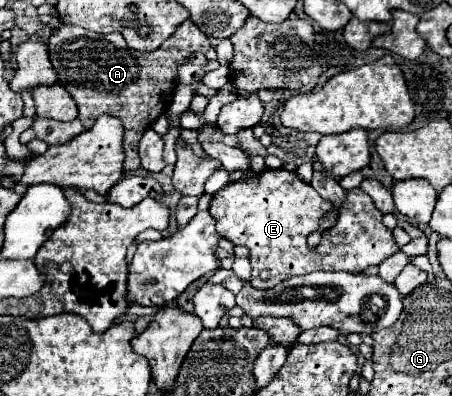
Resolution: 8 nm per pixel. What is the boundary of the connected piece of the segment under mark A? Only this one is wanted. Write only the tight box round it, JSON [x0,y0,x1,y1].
[48,22,210,172]

